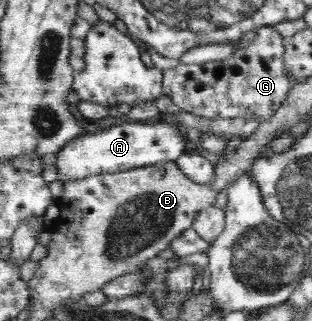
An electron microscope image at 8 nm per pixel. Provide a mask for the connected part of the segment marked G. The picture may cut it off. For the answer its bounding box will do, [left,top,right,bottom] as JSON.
[163,26,294,124]

